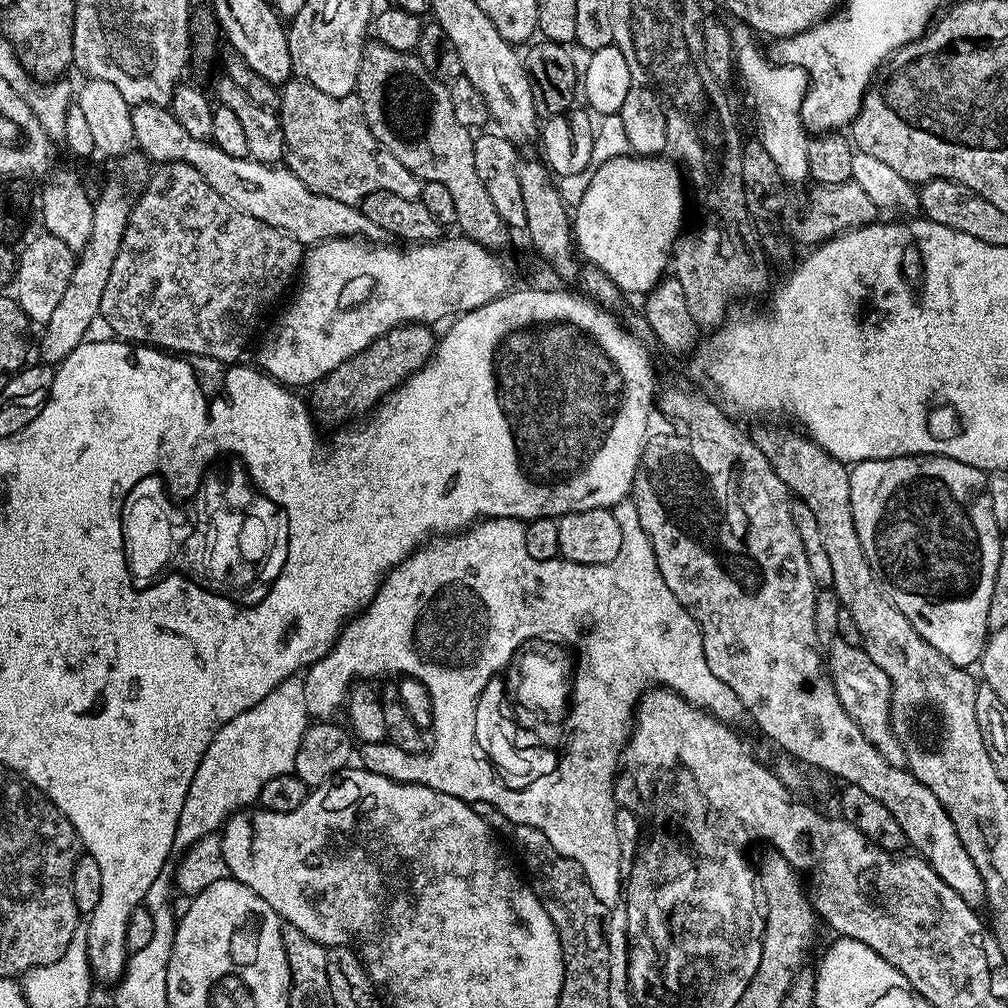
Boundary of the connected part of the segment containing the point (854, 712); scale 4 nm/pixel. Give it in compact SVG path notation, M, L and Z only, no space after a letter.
M839 638L827 645L826 668L842 706L850 718L858 722L862 734L876 747L878 754L891 764L903 761L904 751L892 729L892 687L886 670L882 670L882 666L874 666L863 647L855 648Z

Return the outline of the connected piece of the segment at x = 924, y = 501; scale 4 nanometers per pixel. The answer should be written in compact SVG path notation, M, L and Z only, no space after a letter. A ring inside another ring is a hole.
M895 456L885 460L863 460L861 464L851 465L848 481L850 482L850 506L854 526L858 530L858 542L862 542L862 550L870 562L870 566L876 571L877 577L884 585L892 605L903 614L918 630L918 634L942 658L946 658L954 666L971 669L979 661L984 653L984 642L990 635L986 610L990 610L990 594L994 590L994 574L998 574L998 558L1000 557L1000 533L996 527L994 510L990 510L990 494L988 493L988 476L974 466L966 466L966 462L958 462L954 458L945 456Z

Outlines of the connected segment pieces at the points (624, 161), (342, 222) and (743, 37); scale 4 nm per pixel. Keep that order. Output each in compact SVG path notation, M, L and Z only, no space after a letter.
M629 154L626 156L616 156L612 160L601 163L595 169L593 177L588 185L585 194L582 195L580 204L574 208L574 240L578 245L578 252L587 263L597 264L611 280L620 287L621 292L631 294L631 292L640 292L647 294L656 283L669 271L670 257L673 255L678 237L681 235L684 224L684 188L686 192L686 180L682 175L681 169L677 167L671 159L657 158L656 156L637 156Z
M159 104L135 105L132 108L132 125L134 126L135 143L149 161L160 164L182 162L194 166L194 170L198 170L202 174L202 178L206 178L206 182L210 182L210 186L214 190L218 190L218 194L222 194L222 198L226 198L238 210L290 234L302 246L311 246L320 244L324 240L341 238L363 238L368 242L376 242L379 241L376 239L381 239L380 228L374 226L374 222L370 222L370 218L366 218L366 214L362 214L357 205L338 202L336 198L326 198L322 194L311 192L306 186L306 182L302 182L302 178L298 178L286 166L263 164L251 158L234 158L208 140L192 138L178 124L167 107Z
M737 23L732 28L734 64L738 69L739 79L741 76L748 83L752 100L756 103L756 112L760 115L758 139L766 154L774 158L774 166L778 166L778 174L782 174L785 185L792 186L799 180L809 179L810 161L806 159L806 150L810 132L804 129L804 124L800 121L800 111L804 108L804 95L808 92L808 84L810 85L810 72L807 67L797 66L792 62L773 62L766 52L764 57L764 52L756 45L755 39L757 37L747 24Z

